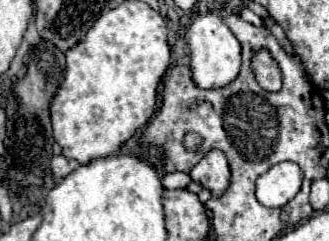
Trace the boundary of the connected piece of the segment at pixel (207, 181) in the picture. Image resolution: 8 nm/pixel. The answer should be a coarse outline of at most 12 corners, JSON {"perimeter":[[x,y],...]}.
{"perimeter":[[222,151],[206,153],[188,175],[214,197],[230,183]]}

